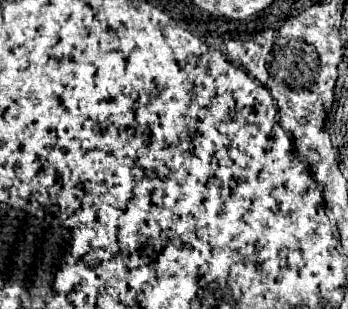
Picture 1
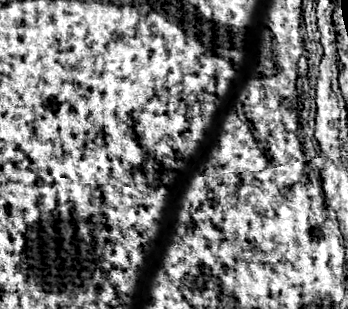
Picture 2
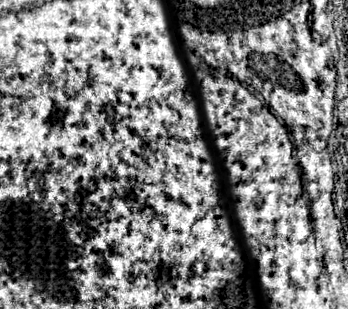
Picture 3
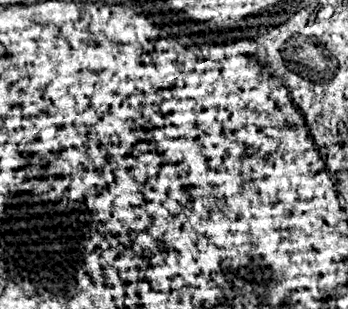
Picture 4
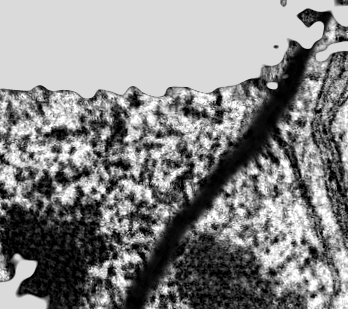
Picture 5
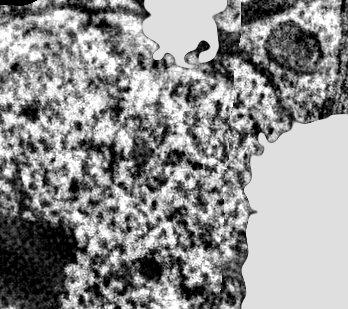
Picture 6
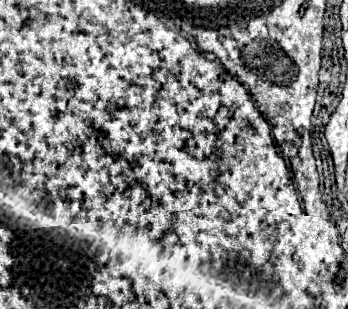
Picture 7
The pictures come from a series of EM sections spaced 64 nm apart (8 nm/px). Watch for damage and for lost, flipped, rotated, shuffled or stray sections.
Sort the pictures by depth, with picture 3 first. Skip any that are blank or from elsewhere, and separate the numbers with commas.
3, 5, 7, 4, 6, 1, 2

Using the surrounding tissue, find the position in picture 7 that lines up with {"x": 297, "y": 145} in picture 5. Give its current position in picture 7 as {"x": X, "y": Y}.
{"x": 295, "y": 155}

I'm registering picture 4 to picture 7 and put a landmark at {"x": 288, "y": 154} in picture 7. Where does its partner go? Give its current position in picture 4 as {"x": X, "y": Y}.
{"x": 327, "y": 152}

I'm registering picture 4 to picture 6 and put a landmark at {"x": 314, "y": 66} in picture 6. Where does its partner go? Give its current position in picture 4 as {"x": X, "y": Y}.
{"x": 328, "y": 73}

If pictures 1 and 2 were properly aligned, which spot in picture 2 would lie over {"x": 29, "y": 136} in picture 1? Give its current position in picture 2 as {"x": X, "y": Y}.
{"x": 26, "y": 141}

